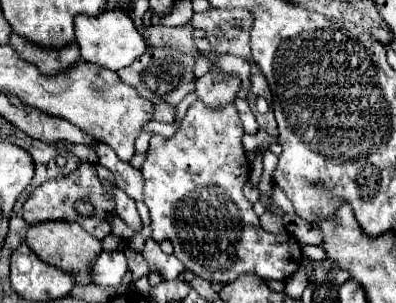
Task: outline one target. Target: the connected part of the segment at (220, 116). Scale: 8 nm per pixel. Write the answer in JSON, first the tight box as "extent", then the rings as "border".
{"extent":[140,101,302,285],"border":[[[200,101],[188,107],[186,117],[174,137],[166,139],[162,135],[152,135],[146,161],[140,169],[146,181],[144,203],[150,209],[152,237],[156,241],[170,239],[174,245],[174,255],[184,263],[184,267],[206,281],[226,285],[242,273],[256,273],[262,279],[284,281],[298,269],[302,251],[290,233],[264,231],[256,213],[252,211],[252,203],[242,195],[242,187],[250,177],[250,161],[242,147],[242,135],[244,129],[234,105],[228,105],[222,111],[210,111]]]}

